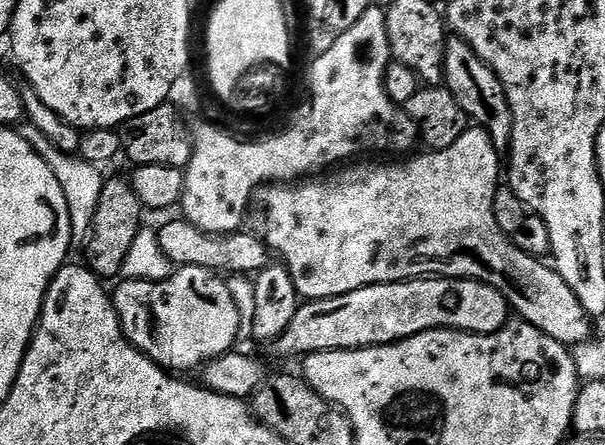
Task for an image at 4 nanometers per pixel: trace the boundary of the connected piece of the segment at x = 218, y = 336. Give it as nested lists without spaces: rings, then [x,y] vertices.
[[[179,267],[178,269],[172,270],[168,279],[156,279],[154,281],[149,279],[123,279],[120,282],[120,287],[116,291],[113,291],[113,302],[115,311],[118,313],[119,320],[123,326],[124,335],[130,339],[132,345],[138,351],[142,351],[144,355],[148,355],[154,363],[159,364],[164,369],[170,369],[175,373],[183,373],[179,371],[191,371],[194,367],[199,369],[210,363],[212,359],[220,359],[222,355],[228,354],[236,346],[235,338],[239,335],[239,303],[235,300],[234,293],[227,288],[227,283],[223,279],[226,278],[222,274],[210,271],[204,267]]]

